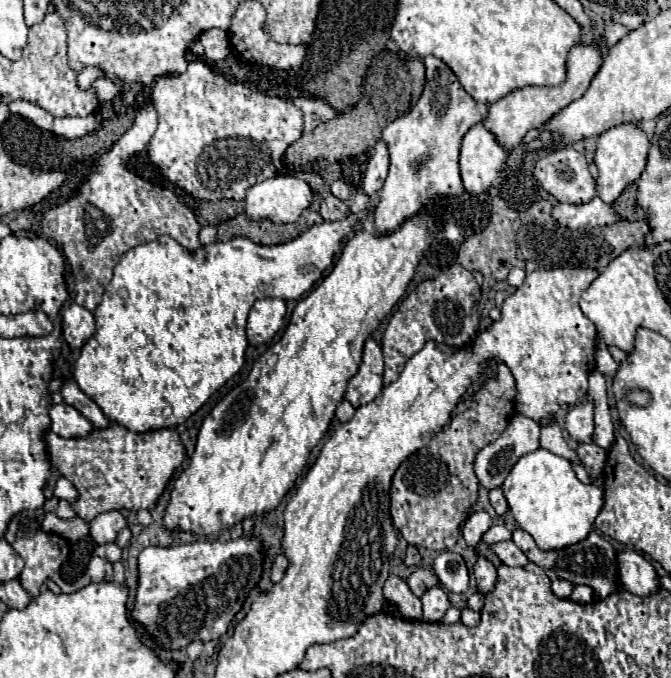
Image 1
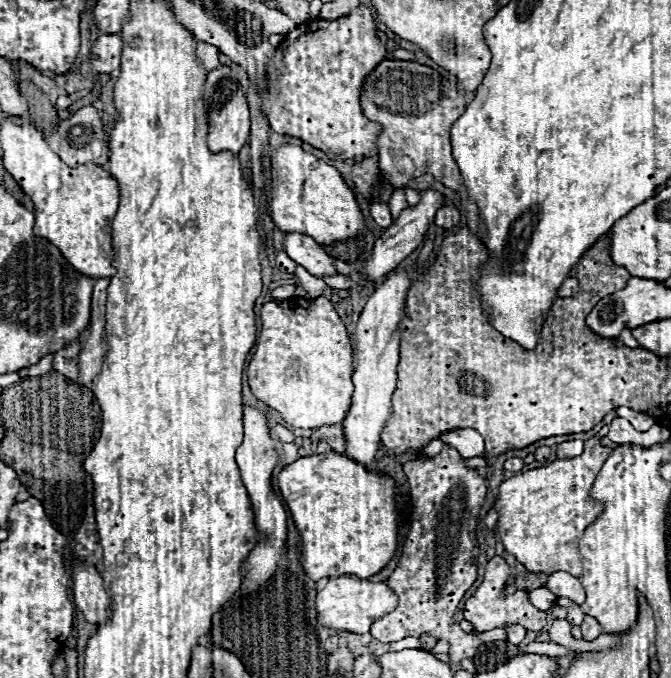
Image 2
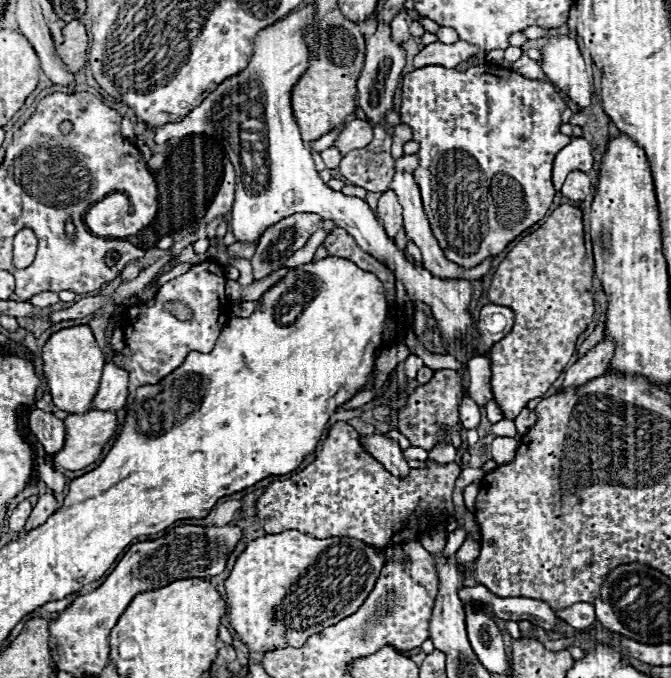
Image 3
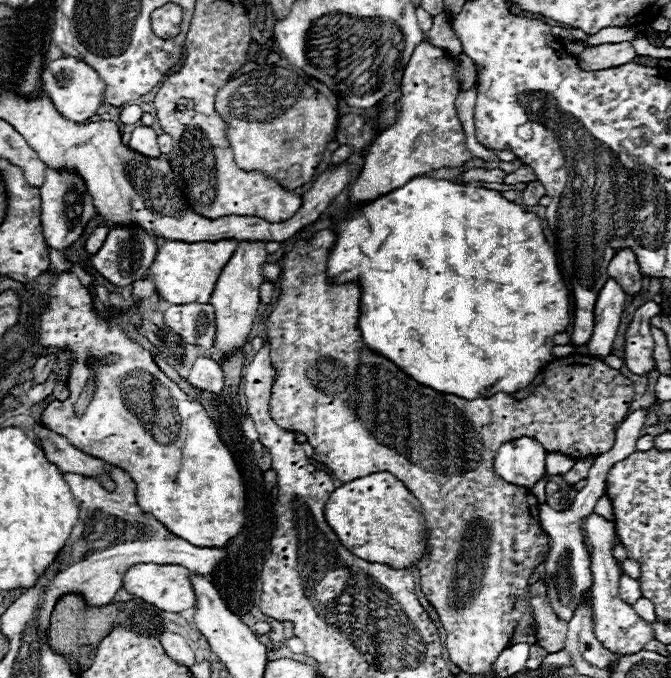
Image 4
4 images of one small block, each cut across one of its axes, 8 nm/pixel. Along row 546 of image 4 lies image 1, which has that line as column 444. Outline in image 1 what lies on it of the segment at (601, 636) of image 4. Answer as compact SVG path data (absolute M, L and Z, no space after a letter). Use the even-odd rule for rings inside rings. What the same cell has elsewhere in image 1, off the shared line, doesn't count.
M440 586L426 590L426 594L422 596L422 604L424 604L424 618L428 622L440 622L444 612L450 608L450 600L446 596L446 590Z

